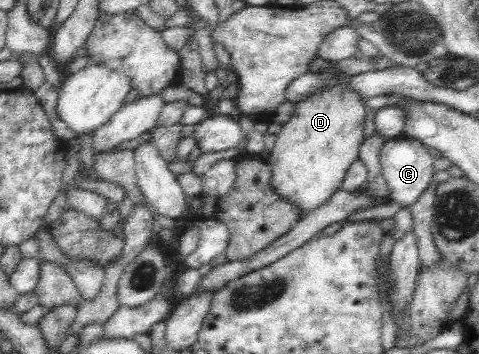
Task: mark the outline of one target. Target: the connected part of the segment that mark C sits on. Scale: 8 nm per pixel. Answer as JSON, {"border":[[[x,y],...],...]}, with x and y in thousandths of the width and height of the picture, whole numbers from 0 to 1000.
{"border":[[[843,387],[808,393],[795,424],[793,469],[808,523],[814,559],[843,585],[866,571],[879,542],[900,520],[908,489],[908,446],[896,432],[896,421],[879,401]]]}

